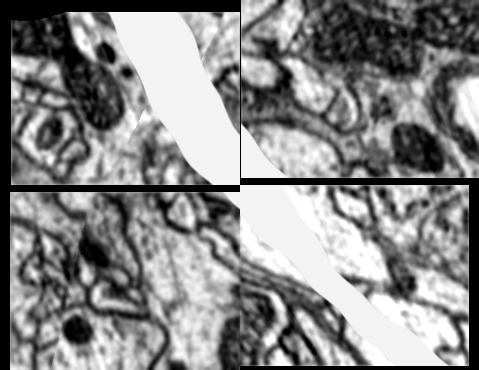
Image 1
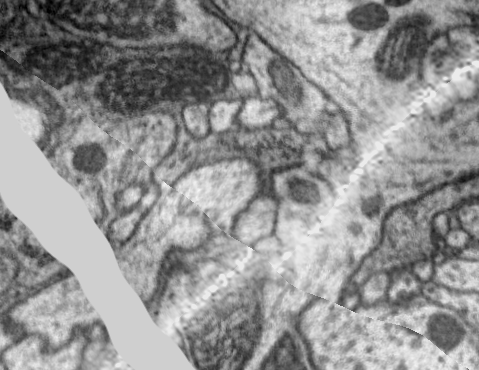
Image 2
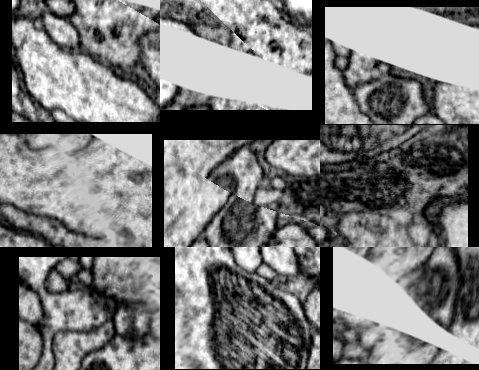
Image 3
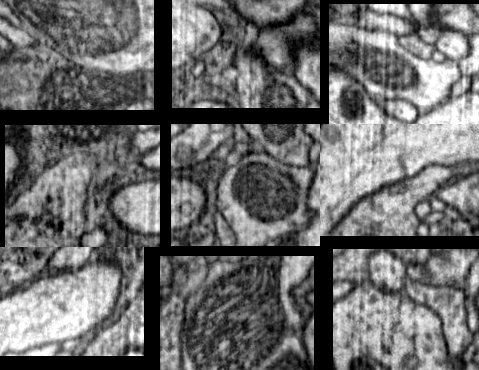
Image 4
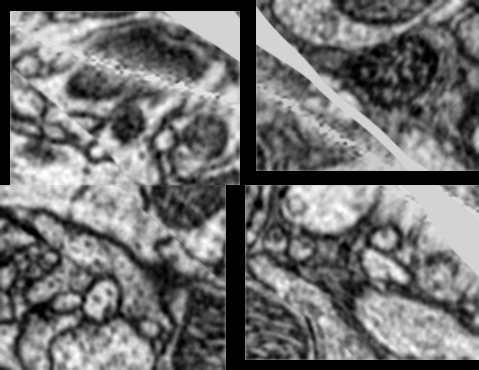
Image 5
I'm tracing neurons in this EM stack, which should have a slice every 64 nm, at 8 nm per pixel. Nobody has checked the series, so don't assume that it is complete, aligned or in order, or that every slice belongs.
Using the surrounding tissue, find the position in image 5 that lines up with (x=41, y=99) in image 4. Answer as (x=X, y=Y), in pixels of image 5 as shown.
(x=432, y=69)

